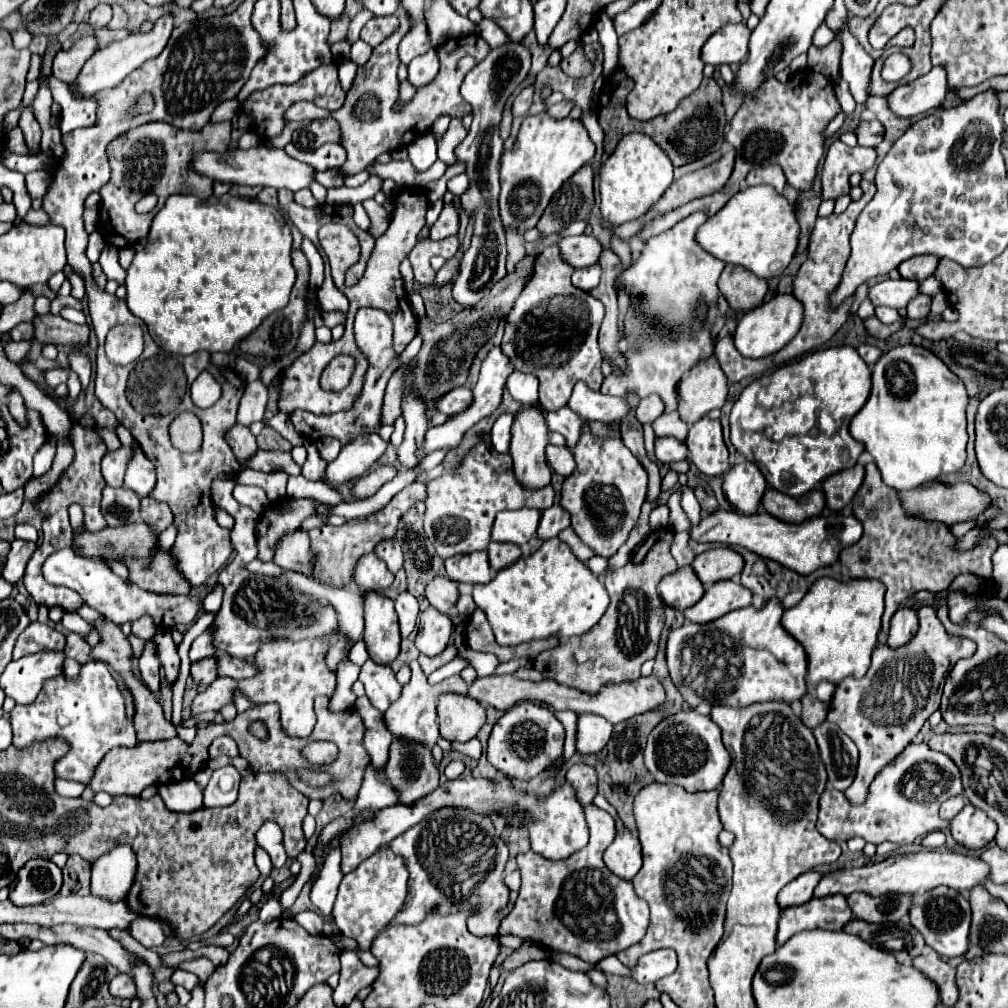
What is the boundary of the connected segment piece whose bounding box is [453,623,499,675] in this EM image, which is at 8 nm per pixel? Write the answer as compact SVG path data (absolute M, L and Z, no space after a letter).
M465 623L455 627L453 641L455 641L455 647L457 647L457 657L465 659L477 671L477 675L491 675L491 673L495 673L495 667L499 663L495 655L479 653L479 651L473 651L473 649L467 647L467 641L465 641Z

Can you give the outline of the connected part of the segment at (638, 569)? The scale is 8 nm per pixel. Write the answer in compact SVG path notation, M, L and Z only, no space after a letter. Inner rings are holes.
M671 529L651 531L627 565L605 577L605 589L611 595L605 615L597 627L589 631L589 635L581 635L581 639L561 639L557 647L547 649L533 659L533 667L543 675L543 679L597 695L601 687L609 683L625 683L641 677L639 669L647 659L655 657L659 635L665 623L665 603L657 593L657 585L665 575L677 571L677 563L669 551L673 535L675 533ZM577 649L587 653L583 663L579 663L575 657Z

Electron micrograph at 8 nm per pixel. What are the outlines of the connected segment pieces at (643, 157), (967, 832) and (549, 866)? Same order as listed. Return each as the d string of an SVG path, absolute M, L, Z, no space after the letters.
M629 133L601 167L601 215L613 227L647 213L673 183L673 165L665 151L643 133Z
M967 803L951 821L951 835L967 849L987 847L997 833L997 825L977 807Z
M593 803L585 807L585 819L591 839L571 857L549 861L533 851L517 855L521 889L511 913L501 921L499 931L531 937L547 949L565 951L595 965L643 939L649 927L649 905L635 895L631 881L615 877L603 863L603 851L615 837L615 821Z

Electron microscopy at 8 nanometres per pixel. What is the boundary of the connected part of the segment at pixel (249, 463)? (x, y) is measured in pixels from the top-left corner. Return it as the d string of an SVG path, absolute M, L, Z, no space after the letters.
M257 449L245 461L245 467L253 467L253 469L265 471L265 473L271 473L271 471L285 471L289 475L299 475L301 473L301 467L291 459L291 453L285 453L285 451Z

